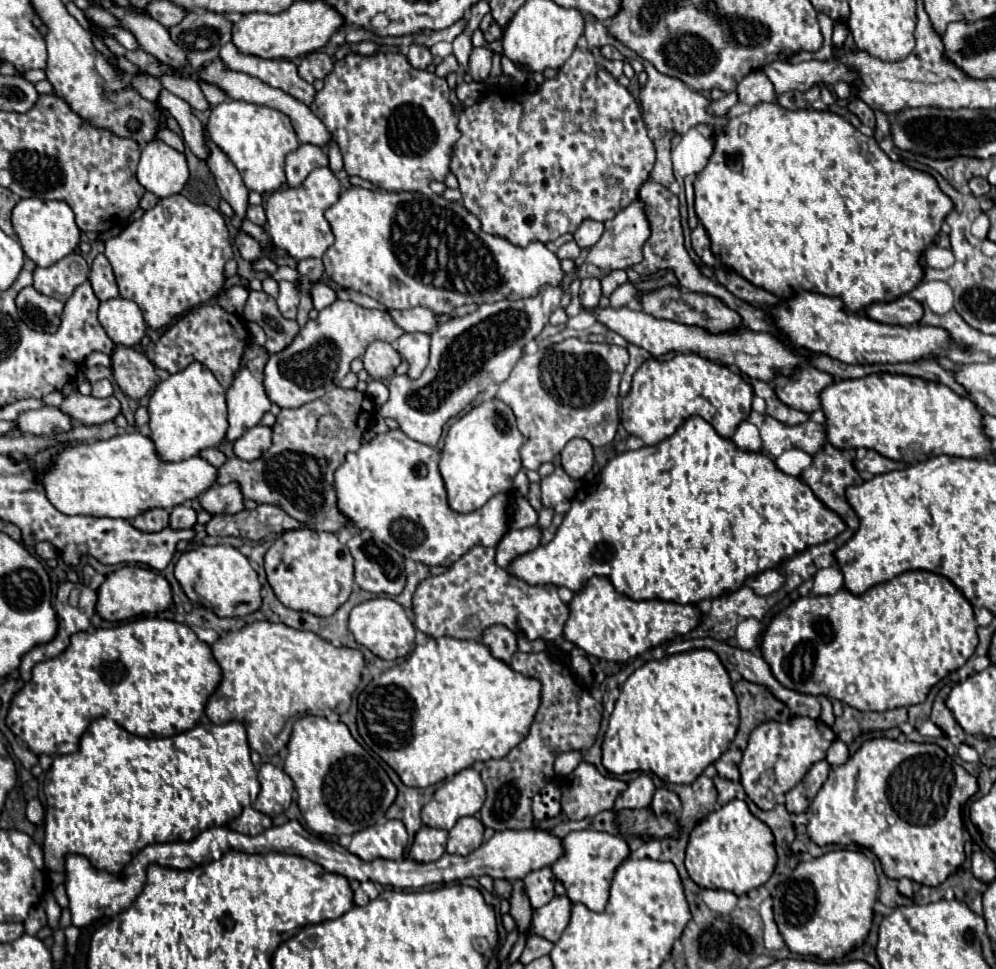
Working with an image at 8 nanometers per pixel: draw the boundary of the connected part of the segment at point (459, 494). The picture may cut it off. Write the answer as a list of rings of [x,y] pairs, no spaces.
[[[487,399],[449,425],[441,451],[439,471],[443,475],[449,507],[457,513],[471,513],[491,497],[513,489],[513,477],[521,469],[519,449],[527,439],[519,433],[515,415],[501,399]]]

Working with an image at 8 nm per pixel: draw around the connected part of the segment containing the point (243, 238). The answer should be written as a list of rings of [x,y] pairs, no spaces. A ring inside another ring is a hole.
[[[243,231],[237,233],[235,245],[237,245],[237,249],[239,249],[239,253],[241,253],[241,257],[245,261],[255,261],[255,259],[261,259],[263,257],[263,251],[261,251],[259,243],[251,235],[247,235]]]

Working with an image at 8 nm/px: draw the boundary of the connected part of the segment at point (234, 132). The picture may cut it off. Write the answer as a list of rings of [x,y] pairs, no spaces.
[[[225,101],[211,109],[205,129],[211,141],[237,167],[249,191],[273,193],[285,183],[283,175],[285,157],[291,151],[295,151],[295,147],[299,147],[299,139],[287,115],[269,107],[255,107],[253,103]]]

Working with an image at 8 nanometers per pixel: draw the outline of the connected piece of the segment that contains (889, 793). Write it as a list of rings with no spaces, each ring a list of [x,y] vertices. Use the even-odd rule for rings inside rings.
[[[887,737],[865,741],[855,755],[841,767],[833,767],[807,811],[807,835],[817,845],[861,845],[871,849],[891,879],[907,877],[921,885],[937,887],[965,861],[963,853],[963,821],[961,807],[977,791],[977,779],[957,765],[935,743],[913,743]],[[891,805],[893,815],[885,815]]]

